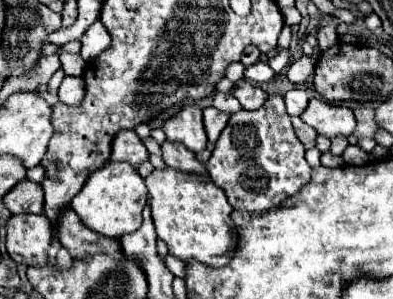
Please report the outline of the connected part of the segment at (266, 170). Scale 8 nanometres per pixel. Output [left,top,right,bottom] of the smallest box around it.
[207,95,311,211]

